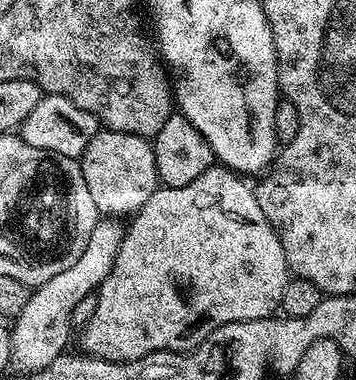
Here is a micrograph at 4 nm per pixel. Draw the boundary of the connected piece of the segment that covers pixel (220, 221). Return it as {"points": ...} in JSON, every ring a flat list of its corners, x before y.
{"points":[[215,165,188,185,159,186,144,201,125,228,109,277,96,292,96,313,81,332,85,354,127,363,154,351,191,351,225,323,269,319,279,310,288,280,284,249,260,209,255,188,245,182,241,174]]}

